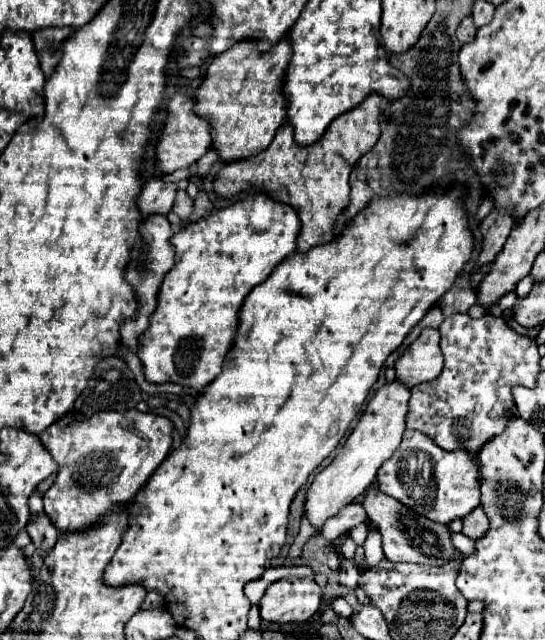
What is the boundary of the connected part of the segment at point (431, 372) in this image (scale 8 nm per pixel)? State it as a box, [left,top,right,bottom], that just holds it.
[395,328,443,388]

